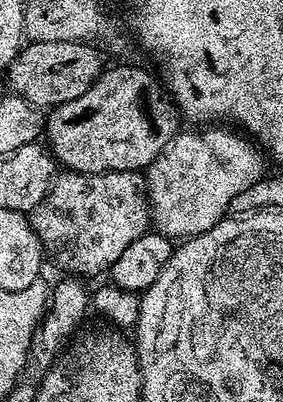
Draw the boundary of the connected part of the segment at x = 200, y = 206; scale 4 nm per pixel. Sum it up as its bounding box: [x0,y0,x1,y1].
[146,125,266,241]

